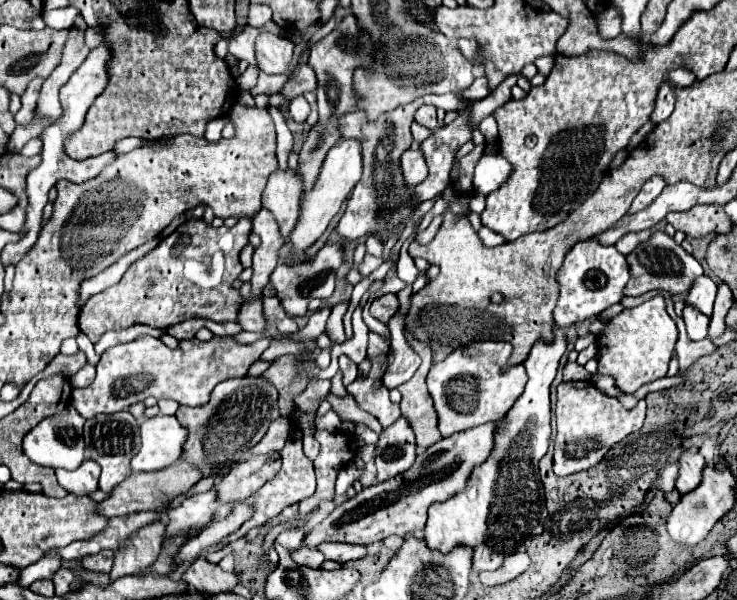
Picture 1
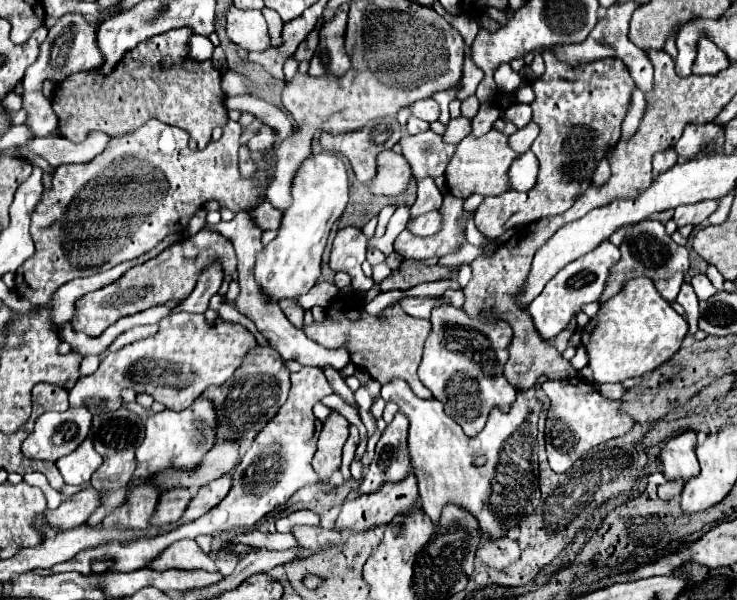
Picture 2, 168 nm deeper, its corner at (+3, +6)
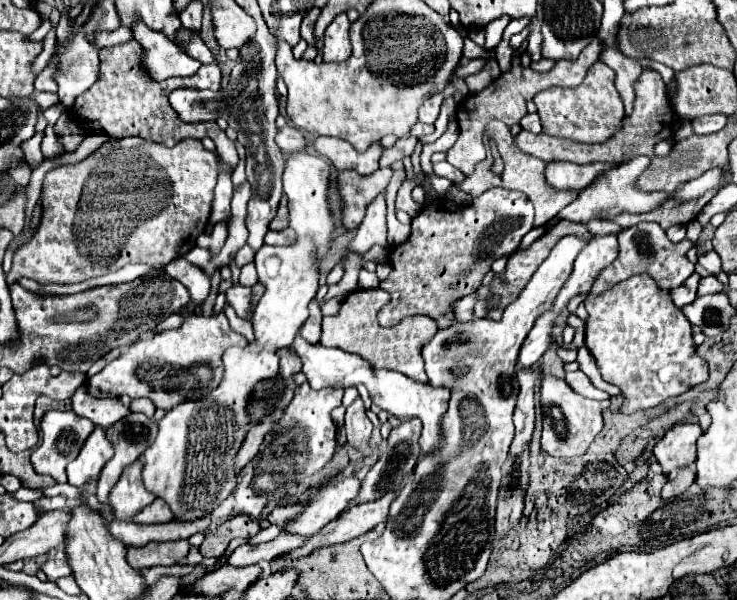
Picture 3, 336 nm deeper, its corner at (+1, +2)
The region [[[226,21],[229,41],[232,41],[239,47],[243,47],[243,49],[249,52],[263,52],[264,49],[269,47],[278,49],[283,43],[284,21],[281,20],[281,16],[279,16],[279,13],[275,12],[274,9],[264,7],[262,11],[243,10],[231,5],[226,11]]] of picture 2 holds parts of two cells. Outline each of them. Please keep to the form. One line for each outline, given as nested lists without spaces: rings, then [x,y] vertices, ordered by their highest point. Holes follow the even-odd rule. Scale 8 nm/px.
[[[233,5],[226,11],[227,37],[229,41],[249,52],[270,47],[270,38],[262,11],[243,10]]]
[[[268,7],[262,9],[262,14],[267,23],[270,47],[278,49],[278,47],[283,43],[284,21],[281,20],[279,13],[275,12],[274,9],[269,9]]]

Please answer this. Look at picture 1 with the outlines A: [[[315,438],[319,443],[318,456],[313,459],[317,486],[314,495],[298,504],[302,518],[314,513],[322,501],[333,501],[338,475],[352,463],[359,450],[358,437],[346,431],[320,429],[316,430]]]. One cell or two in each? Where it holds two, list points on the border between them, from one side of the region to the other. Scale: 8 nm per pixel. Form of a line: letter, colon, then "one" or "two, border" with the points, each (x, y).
A: one

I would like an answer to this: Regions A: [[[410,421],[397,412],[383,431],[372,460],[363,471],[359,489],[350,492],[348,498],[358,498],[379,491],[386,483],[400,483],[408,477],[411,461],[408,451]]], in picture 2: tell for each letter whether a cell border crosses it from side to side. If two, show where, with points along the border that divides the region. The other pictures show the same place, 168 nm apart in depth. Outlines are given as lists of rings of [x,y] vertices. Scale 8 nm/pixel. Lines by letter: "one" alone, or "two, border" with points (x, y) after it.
A: one

